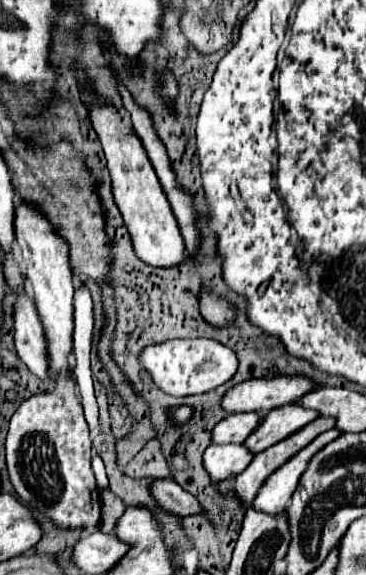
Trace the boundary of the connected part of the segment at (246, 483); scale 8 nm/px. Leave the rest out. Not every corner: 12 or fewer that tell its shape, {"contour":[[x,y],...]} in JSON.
{"contour":[[317,418],[259,452],[235,480],[245,508],[265,480],[305,444],[335,426],[335,418]]}

